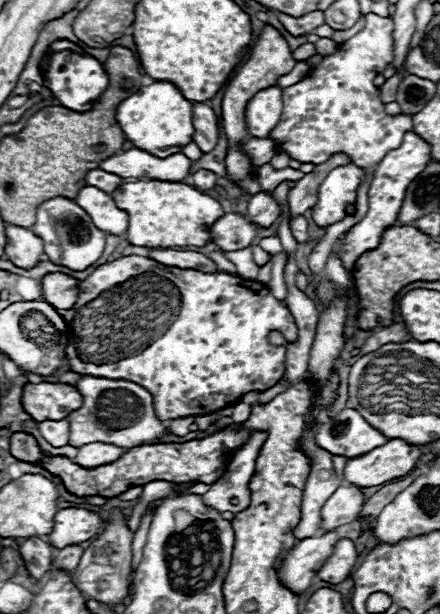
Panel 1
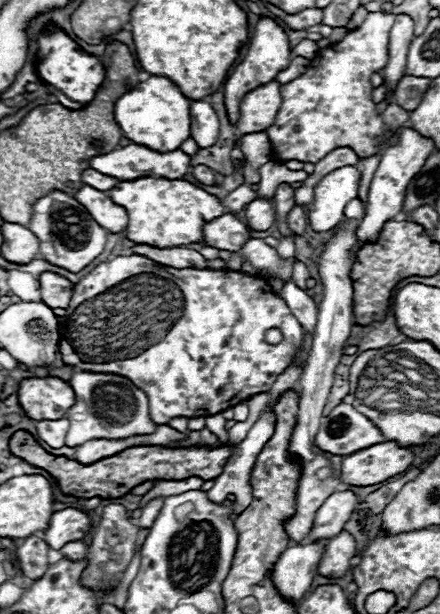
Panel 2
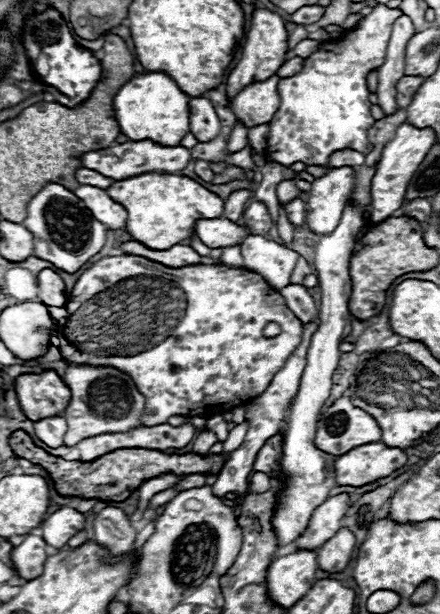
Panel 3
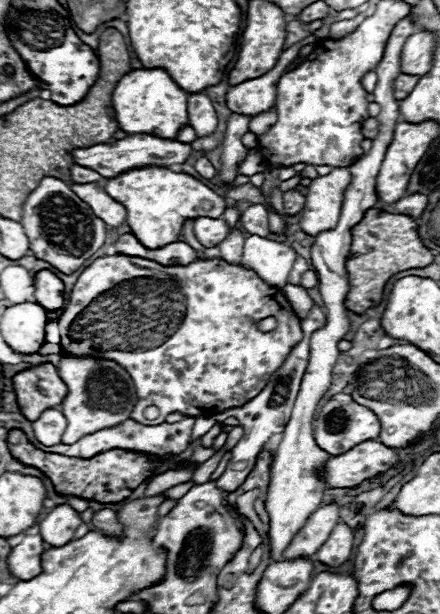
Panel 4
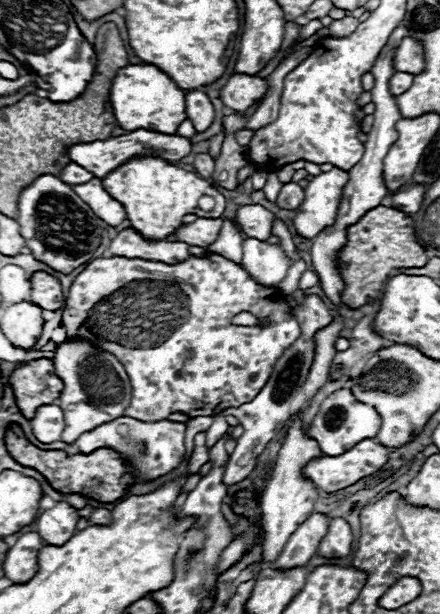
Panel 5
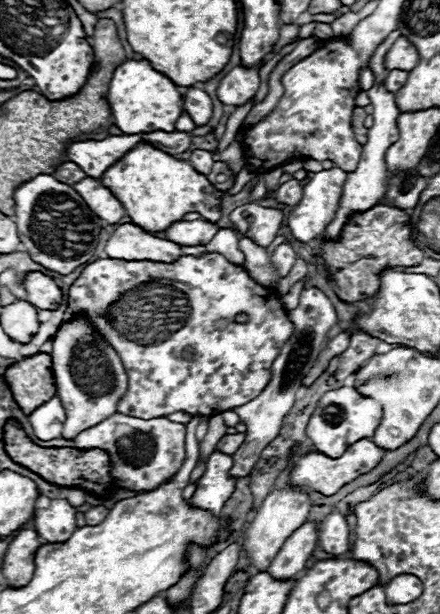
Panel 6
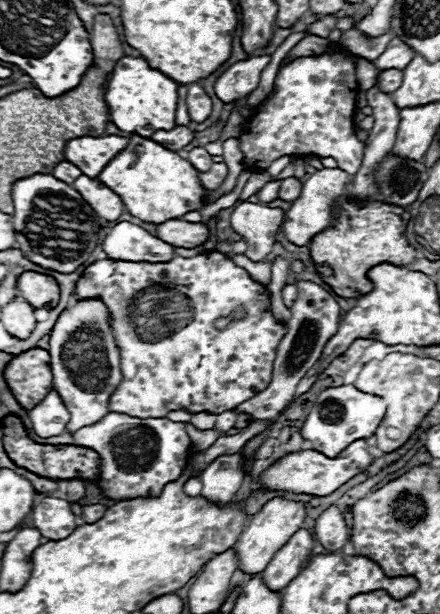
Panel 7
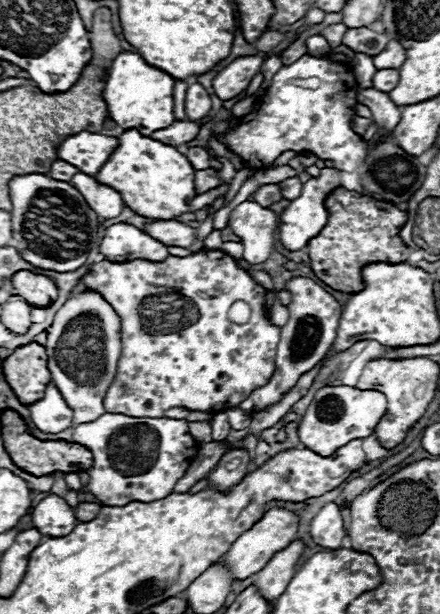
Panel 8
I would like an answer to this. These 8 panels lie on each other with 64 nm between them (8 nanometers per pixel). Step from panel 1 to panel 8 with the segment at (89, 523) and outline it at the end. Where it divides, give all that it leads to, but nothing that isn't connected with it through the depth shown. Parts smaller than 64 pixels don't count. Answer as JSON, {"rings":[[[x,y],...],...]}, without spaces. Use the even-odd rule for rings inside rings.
{"rings":[[[50,494],[32,508],[32,524],[42,536],[62,538],[74,530],[78,520],[64,498]]]}

